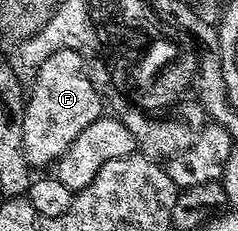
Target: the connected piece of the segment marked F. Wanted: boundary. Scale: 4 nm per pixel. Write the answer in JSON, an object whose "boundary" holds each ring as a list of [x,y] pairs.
{"boundary":[[[61,49],[34,72],[24,111],[24,151],[32,167],[53,166],[76,143],[76,137],[97,117],[103,116],[104,102],[86,73],[84,59],[74,49]]]}

